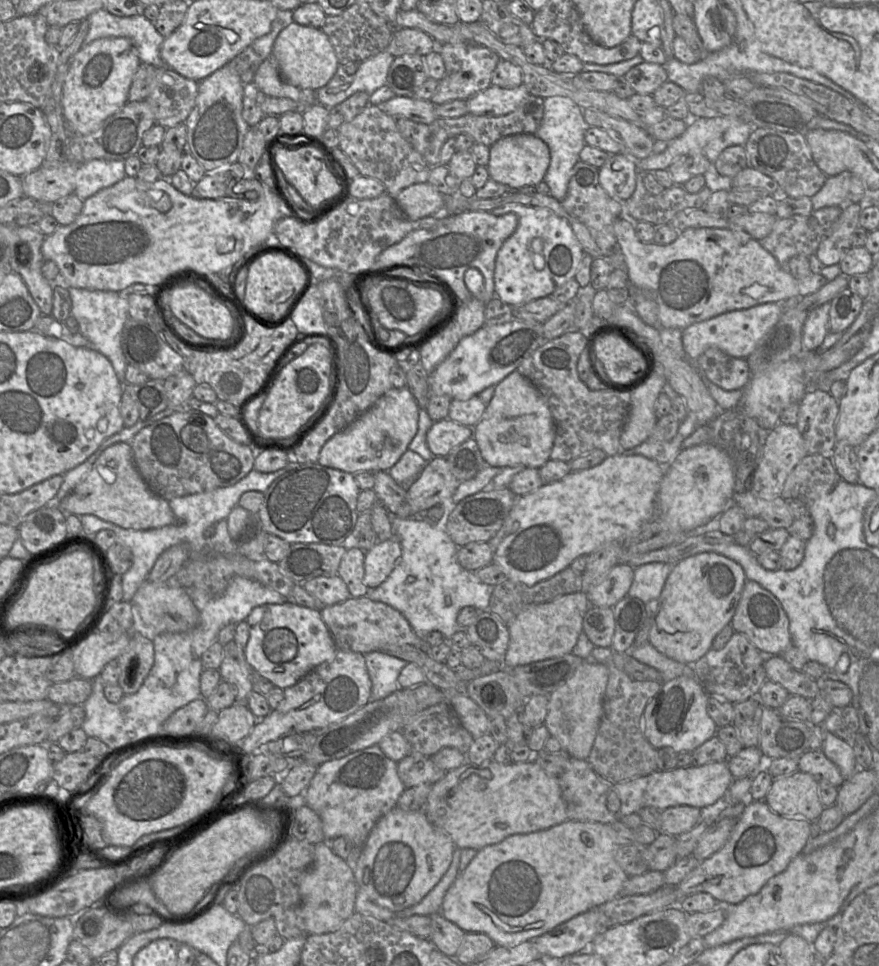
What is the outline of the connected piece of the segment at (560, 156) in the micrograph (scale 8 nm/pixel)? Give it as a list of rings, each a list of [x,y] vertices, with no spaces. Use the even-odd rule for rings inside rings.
[[[552,96],[544,99],[544,114],[535,135],[542,139],[550,150],[550,165],[544,181],[550,188],[550,195],[560,202],[566,196],[572,169],[580,161],[580,152],[586,145],[585,132],[589,127],[583,116],[583,109],[570,98]]]

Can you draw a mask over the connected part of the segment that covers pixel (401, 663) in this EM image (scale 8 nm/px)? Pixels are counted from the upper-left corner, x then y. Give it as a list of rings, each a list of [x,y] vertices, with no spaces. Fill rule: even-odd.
[[[383,651],[365,654],[365,661],[372,682],[371,701],[383,699],[399,688],[398,676],[408,662]]]

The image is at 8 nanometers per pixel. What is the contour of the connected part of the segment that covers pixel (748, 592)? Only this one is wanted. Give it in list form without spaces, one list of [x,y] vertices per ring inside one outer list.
[[[747,580],[743,587],[730,625],[735,632],[745,635],[765,657],[780,656],[793,645],[789,619],[780,601],[771,592],[752,580]]]

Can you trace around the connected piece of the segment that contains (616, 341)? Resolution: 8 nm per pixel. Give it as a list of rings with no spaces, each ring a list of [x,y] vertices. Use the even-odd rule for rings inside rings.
[[[614,334],[604,335],[596,340],[595,354],[609,382],[615,386],[635,383],[648,369],[644,357],[624,338]]]

